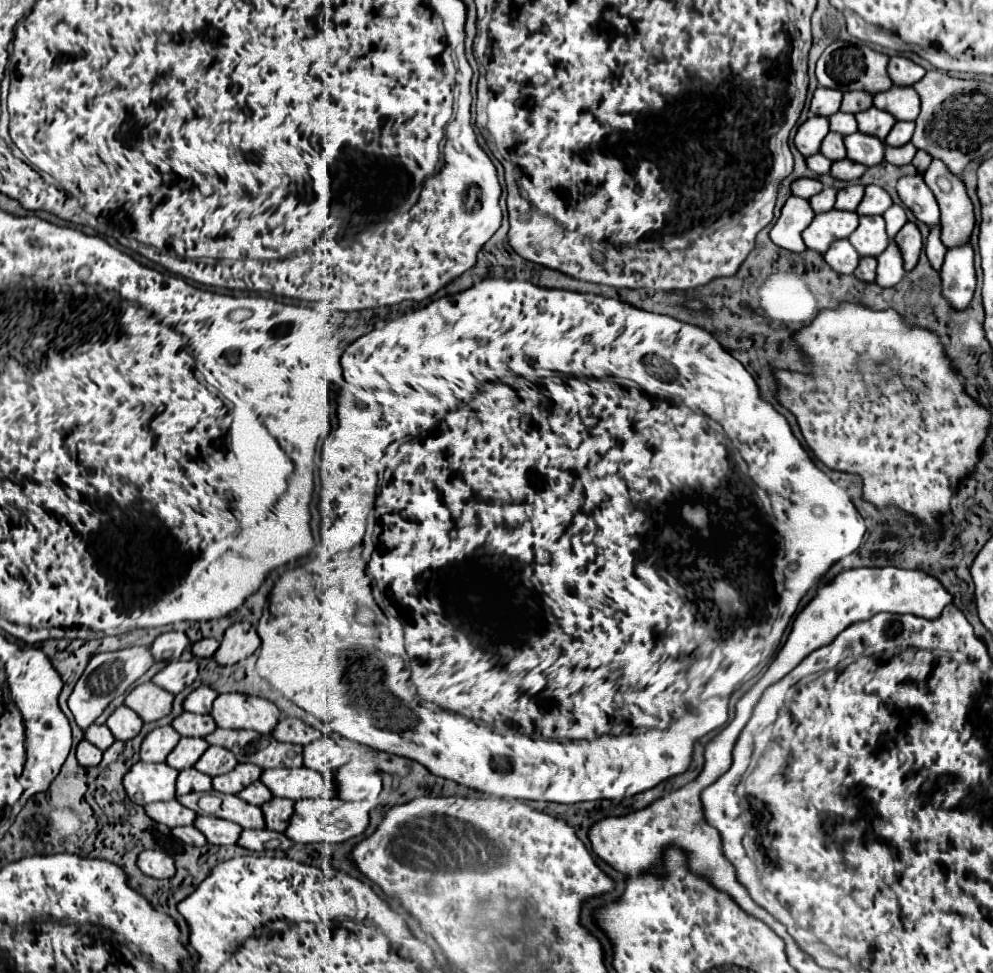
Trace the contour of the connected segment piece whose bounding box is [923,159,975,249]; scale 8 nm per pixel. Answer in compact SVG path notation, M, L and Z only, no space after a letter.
M937 159L931 161L923 177L941 209L941 243L947 249L969 243L975 227L975 215L959 177L949 173L949 169L945 169L945 165L941 165Z

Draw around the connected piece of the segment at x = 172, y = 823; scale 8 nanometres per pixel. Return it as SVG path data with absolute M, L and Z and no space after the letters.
M175 799L173 801L165 801L165 803L149 803L143 807L145 813L157 821L163 823L167 827L179 827L179 825L193 825L195 821L195 811L185 809L183 805L179 805Z

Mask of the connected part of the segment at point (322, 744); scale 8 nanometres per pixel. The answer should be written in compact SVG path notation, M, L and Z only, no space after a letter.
M321 737L303 747L303 765L323 775L333 773L339 765L345 765L347 759L345 751L331 737Z

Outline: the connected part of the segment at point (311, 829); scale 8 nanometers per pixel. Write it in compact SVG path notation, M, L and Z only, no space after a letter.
M339 797L331 799L301 799L295 803L295 813L285 829L285 835L293 843L343 843L351 837L357 837L369 825L369 803L341 801Z

